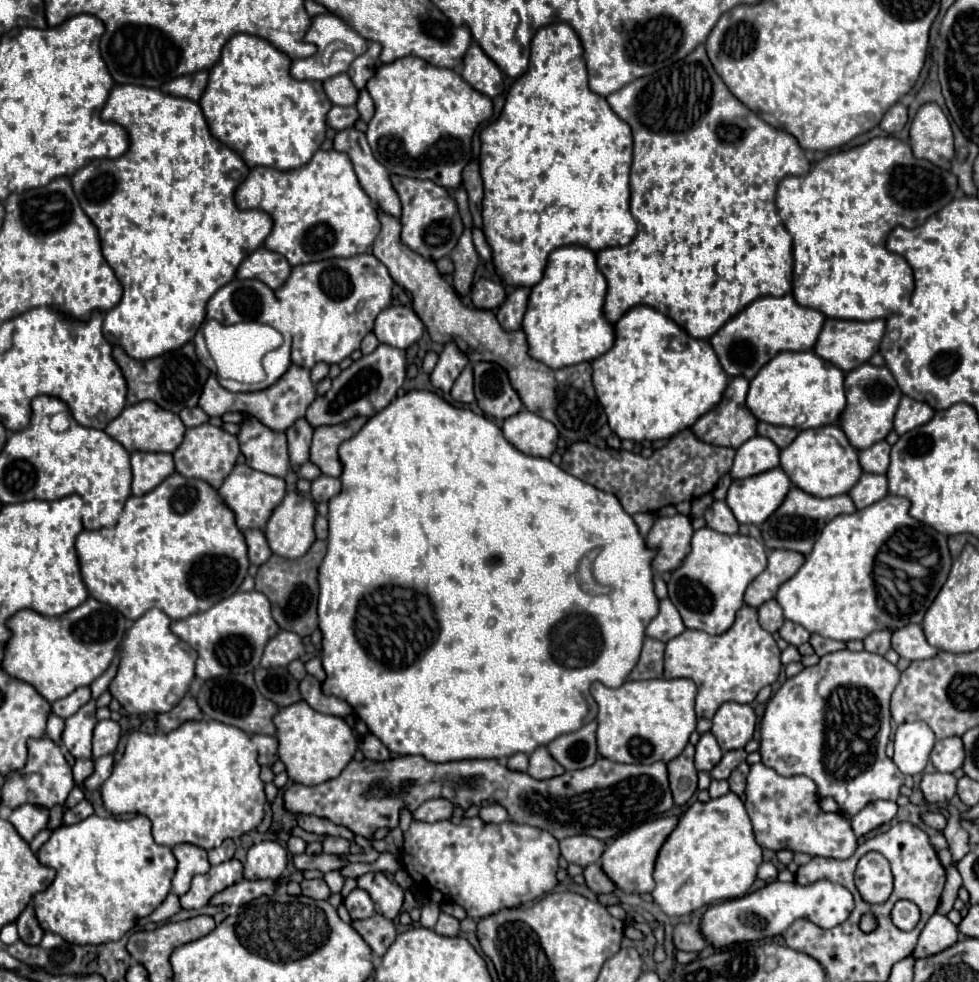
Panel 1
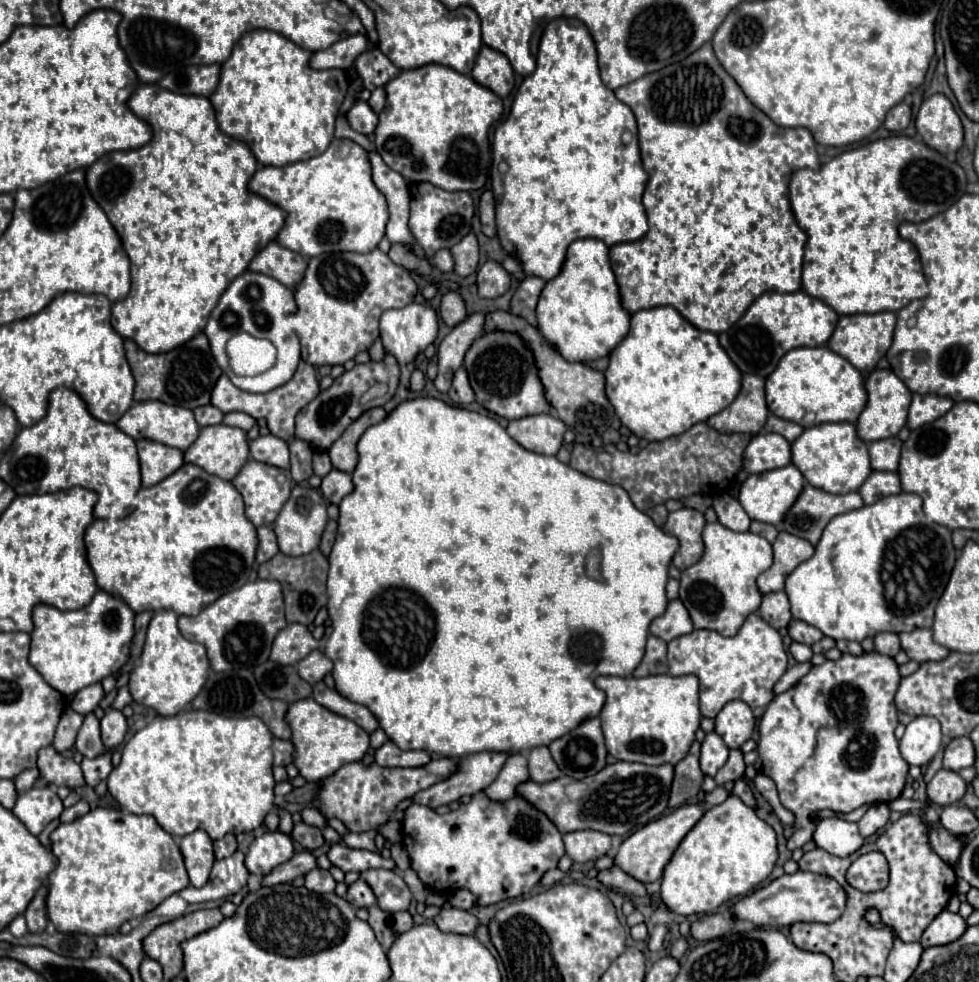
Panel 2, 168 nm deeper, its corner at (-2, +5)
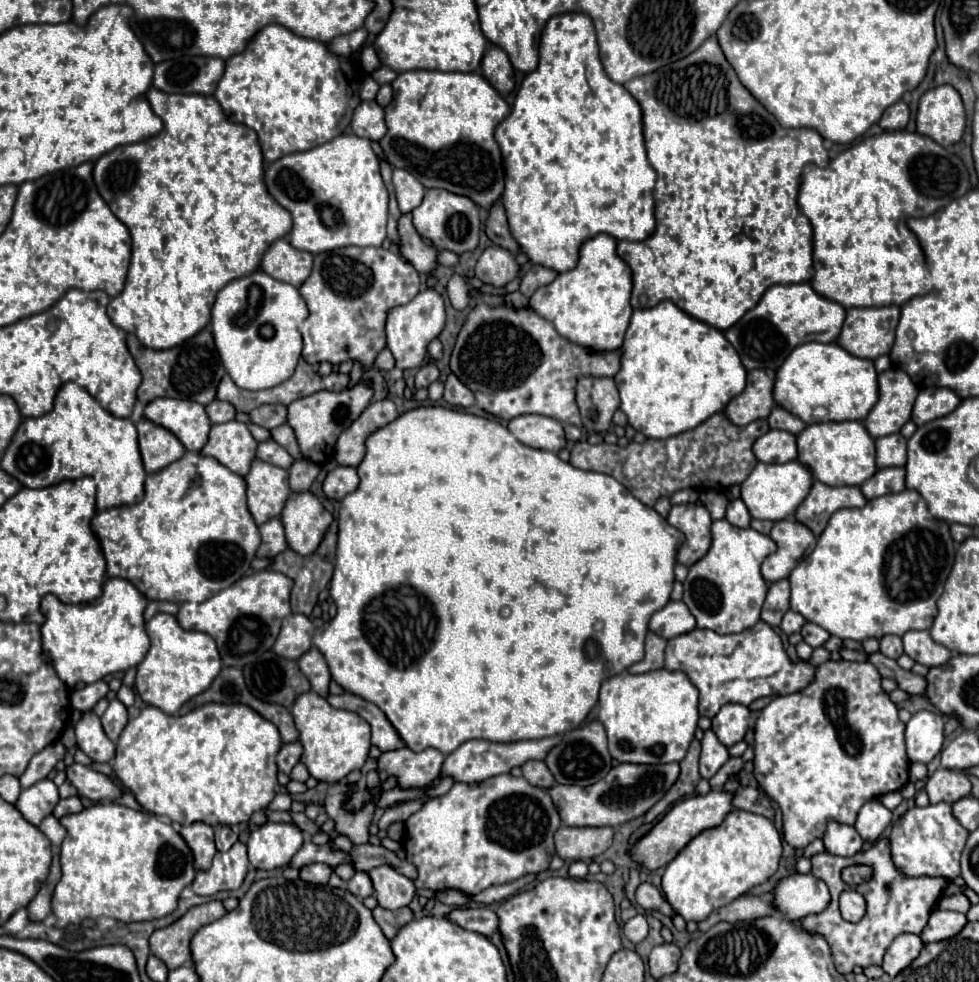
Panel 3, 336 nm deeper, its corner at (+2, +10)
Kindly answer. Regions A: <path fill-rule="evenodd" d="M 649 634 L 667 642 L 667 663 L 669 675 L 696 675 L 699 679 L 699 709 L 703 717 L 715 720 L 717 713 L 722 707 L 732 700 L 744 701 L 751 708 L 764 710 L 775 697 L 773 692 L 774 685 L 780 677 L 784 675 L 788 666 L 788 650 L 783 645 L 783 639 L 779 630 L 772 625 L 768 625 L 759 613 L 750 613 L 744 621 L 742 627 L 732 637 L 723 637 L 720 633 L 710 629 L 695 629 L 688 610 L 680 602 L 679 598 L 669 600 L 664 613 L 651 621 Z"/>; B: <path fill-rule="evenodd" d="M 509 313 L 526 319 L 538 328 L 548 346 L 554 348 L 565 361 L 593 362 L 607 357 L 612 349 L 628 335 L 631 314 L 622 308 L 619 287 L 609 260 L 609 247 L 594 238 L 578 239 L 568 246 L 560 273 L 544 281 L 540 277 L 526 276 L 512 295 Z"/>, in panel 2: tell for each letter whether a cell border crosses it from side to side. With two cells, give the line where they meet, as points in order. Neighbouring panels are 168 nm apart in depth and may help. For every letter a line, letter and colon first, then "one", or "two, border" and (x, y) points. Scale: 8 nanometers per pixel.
A: two, border (694, 629), (676, 636), (667, 642)
B: two, border (547, 281), (539, 293), (534, 310), (537, 326)

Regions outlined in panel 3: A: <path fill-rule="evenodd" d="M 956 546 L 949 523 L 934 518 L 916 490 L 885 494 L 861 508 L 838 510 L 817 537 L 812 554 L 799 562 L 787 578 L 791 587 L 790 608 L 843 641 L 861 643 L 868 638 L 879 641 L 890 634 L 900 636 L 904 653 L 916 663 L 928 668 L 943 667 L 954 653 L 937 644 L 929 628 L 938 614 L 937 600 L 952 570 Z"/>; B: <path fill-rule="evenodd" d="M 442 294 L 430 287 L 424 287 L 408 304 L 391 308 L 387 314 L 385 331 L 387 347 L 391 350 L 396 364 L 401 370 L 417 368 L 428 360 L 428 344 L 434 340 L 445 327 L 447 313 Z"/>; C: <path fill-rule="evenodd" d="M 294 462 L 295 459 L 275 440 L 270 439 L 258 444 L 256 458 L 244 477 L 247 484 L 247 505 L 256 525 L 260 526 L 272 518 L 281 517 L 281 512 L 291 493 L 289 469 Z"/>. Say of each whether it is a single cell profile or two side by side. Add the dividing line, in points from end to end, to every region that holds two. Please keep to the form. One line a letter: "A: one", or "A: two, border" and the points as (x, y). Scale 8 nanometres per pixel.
A: two, border (928, 630), (909, 629), (900, 636)
B: one
C: two, border (256, 458), (283, 467), (288, 471)

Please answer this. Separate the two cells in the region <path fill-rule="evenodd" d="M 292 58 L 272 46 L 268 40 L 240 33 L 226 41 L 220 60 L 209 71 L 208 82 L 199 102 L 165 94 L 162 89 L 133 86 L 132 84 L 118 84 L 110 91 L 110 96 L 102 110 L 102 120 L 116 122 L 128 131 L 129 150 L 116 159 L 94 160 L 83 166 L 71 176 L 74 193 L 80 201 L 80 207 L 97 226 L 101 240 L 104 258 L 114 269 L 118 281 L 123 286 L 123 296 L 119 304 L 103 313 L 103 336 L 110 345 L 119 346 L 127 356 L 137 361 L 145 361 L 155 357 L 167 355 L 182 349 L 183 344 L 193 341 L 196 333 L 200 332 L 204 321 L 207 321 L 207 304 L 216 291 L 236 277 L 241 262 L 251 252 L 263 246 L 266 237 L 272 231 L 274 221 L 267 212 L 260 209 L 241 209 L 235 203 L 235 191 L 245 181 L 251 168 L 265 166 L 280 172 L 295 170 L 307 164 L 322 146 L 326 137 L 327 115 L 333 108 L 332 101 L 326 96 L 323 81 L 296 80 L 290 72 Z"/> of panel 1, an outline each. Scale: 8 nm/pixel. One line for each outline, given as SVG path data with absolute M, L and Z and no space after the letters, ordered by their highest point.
M240 33L226 41L220 60L209 71L200 107L212 135L232 148L248 167L265 166L280 172L295 170L307 164L326 137L327 115L333 108L326 96L323 81L296 80L290 72L292 58L272 46L268 40Z
M118 84L110 91L110 96L102 110L102 120L105 122L116 122L128 131L130 146L129 150L116 159L94 160L83 166L71 176L74 193L80 201L80 207L89 216L92 223L97 226L101 240L104 258L114 269L118 281L123 286L123 296L119 304L103 313L103 336L110 345L119 346L126 352L127 356L137 361L145 361L155 357L167 355L182 349L183 344L193 341L196 333L200 332L204 321L207 321L207 304L216 291L236 277L241 262L251 252L263 246L266 237L272 231L274 221L267 212L260 209L241 209L235 203L235 191L245 181L250 173L250 167L245 164L244 159L222 144L209 130L208 123L199 102L165 94L162 89L146 88L144 86L133 86L132 84Z

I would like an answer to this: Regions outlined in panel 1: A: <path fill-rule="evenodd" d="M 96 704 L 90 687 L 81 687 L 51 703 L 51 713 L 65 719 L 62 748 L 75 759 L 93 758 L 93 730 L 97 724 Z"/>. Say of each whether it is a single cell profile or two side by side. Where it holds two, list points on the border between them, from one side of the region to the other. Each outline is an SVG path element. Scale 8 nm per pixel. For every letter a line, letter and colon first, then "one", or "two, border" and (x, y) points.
A: two, border (92, 699), (84, 703), (65, 719)

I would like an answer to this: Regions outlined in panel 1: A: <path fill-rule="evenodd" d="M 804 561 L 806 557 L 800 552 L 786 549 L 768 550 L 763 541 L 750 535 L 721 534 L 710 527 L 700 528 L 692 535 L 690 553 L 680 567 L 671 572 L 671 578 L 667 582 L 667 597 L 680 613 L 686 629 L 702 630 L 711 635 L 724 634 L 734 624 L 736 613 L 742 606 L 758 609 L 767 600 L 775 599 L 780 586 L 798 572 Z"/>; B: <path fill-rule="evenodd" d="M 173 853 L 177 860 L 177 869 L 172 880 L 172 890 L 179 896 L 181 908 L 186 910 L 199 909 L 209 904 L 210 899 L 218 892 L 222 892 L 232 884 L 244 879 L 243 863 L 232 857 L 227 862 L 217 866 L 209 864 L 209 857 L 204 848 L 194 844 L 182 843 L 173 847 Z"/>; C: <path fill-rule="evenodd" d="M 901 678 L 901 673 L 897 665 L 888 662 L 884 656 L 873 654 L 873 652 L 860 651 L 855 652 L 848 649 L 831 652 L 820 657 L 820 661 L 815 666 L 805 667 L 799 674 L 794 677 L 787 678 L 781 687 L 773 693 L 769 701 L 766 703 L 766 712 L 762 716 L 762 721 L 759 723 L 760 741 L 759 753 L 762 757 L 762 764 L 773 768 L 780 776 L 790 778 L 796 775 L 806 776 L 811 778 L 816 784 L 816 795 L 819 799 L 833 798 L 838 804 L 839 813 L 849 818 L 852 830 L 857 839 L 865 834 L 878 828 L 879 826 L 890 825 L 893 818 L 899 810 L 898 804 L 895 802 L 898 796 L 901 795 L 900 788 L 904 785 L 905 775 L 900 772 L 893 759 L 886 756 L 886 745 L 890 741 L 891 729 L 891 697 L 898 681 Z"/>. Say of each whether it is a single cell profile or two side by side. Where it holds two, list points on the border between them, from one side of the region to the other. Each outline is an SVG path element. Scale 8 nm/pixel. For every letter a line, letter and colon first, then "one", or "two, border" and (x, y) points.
A: two, border (768, 550), (766, 553), (767, 563), (764, 569), (747, 586), (743, 593), (745, 604)
B: two, border (211, 866), (206, 873), (198, 874), (190, 882), (189, 889), (181, 897)
C: two, border (894, 801), (875, 799), (854, 815), (848, 817)

